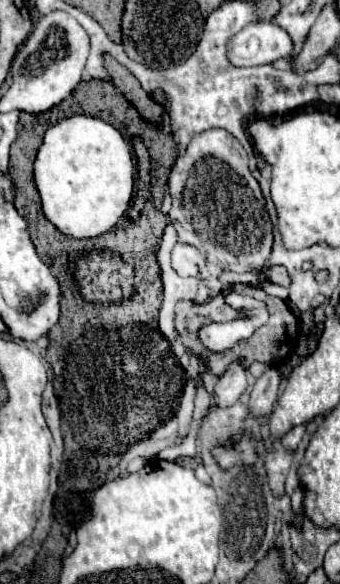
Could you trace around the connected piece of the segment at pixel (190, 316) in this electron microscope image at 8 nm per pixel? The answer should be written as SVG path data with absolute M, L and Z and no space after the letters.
M218 293L207 303L181 301L176 306L175 327L178 340L183 341L187 349L193 349L201 357L205 349L197 339L195 331L203 324L231 321L238 317L237 311L227 305L224 298L225 296Z

